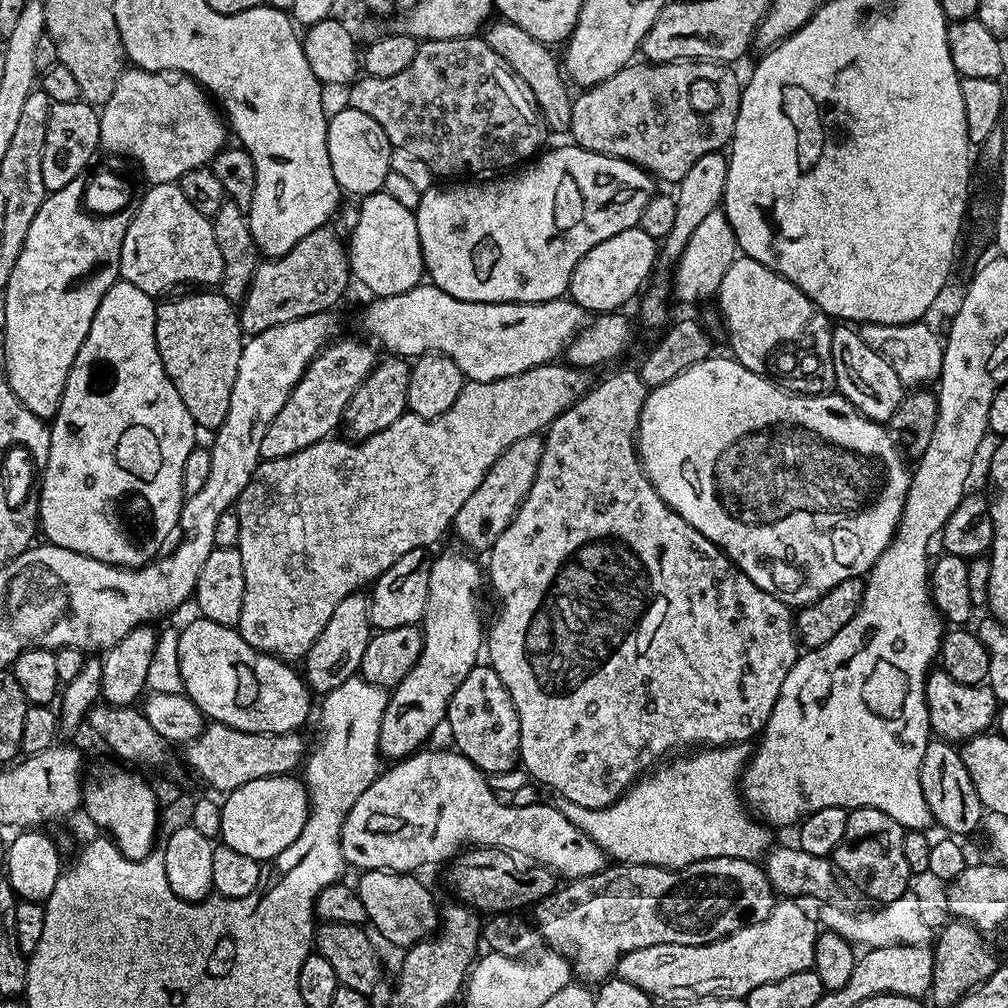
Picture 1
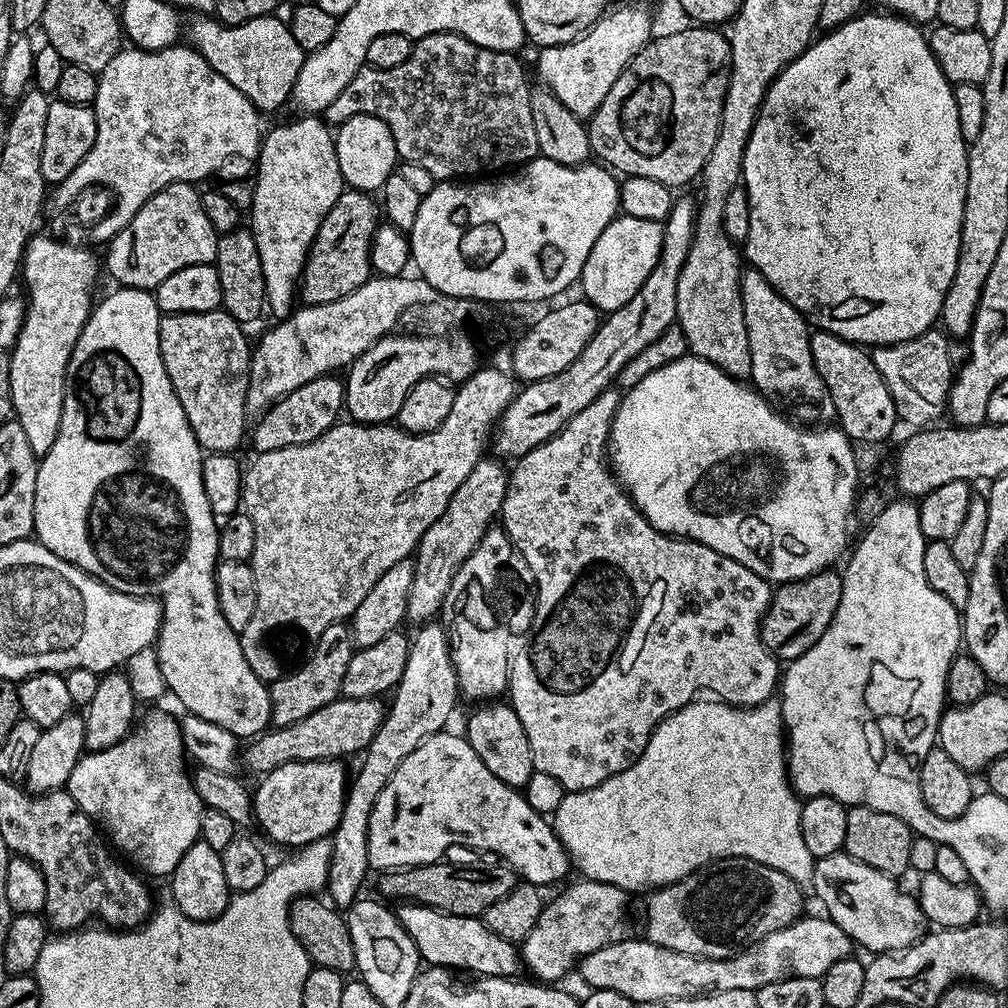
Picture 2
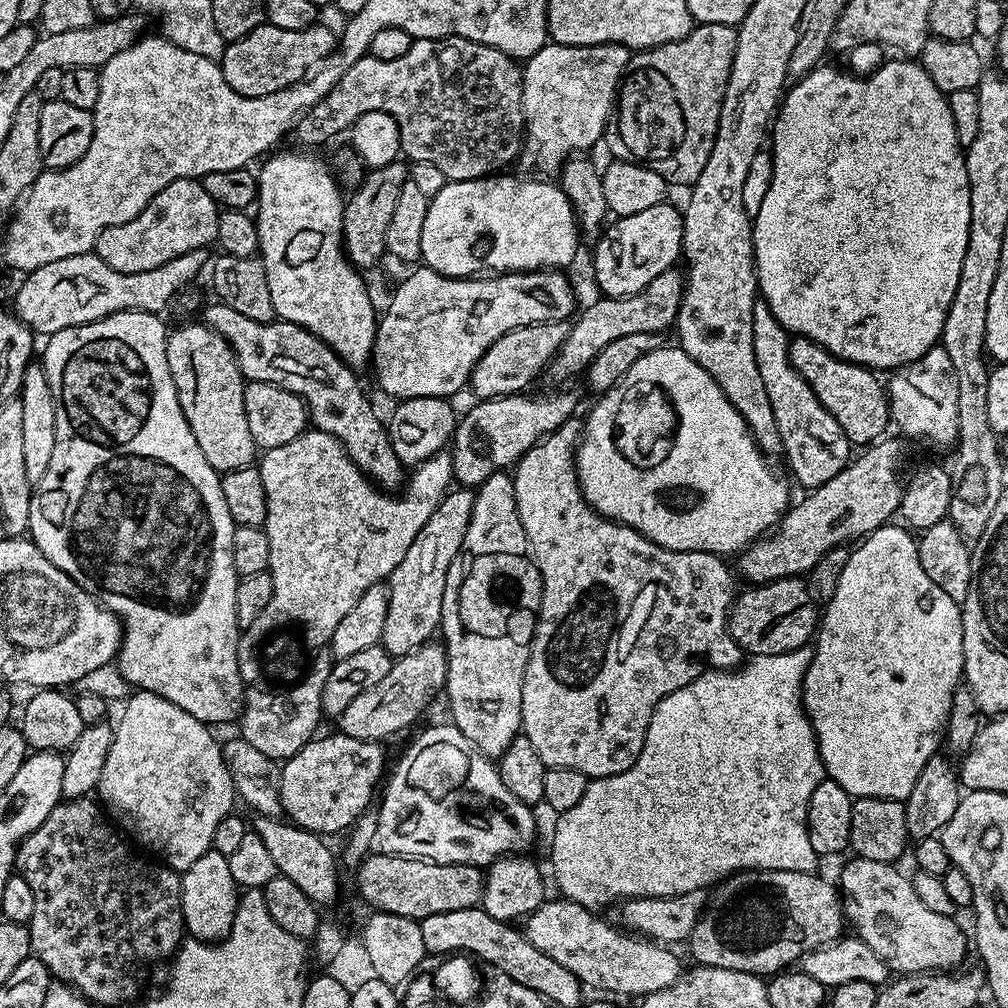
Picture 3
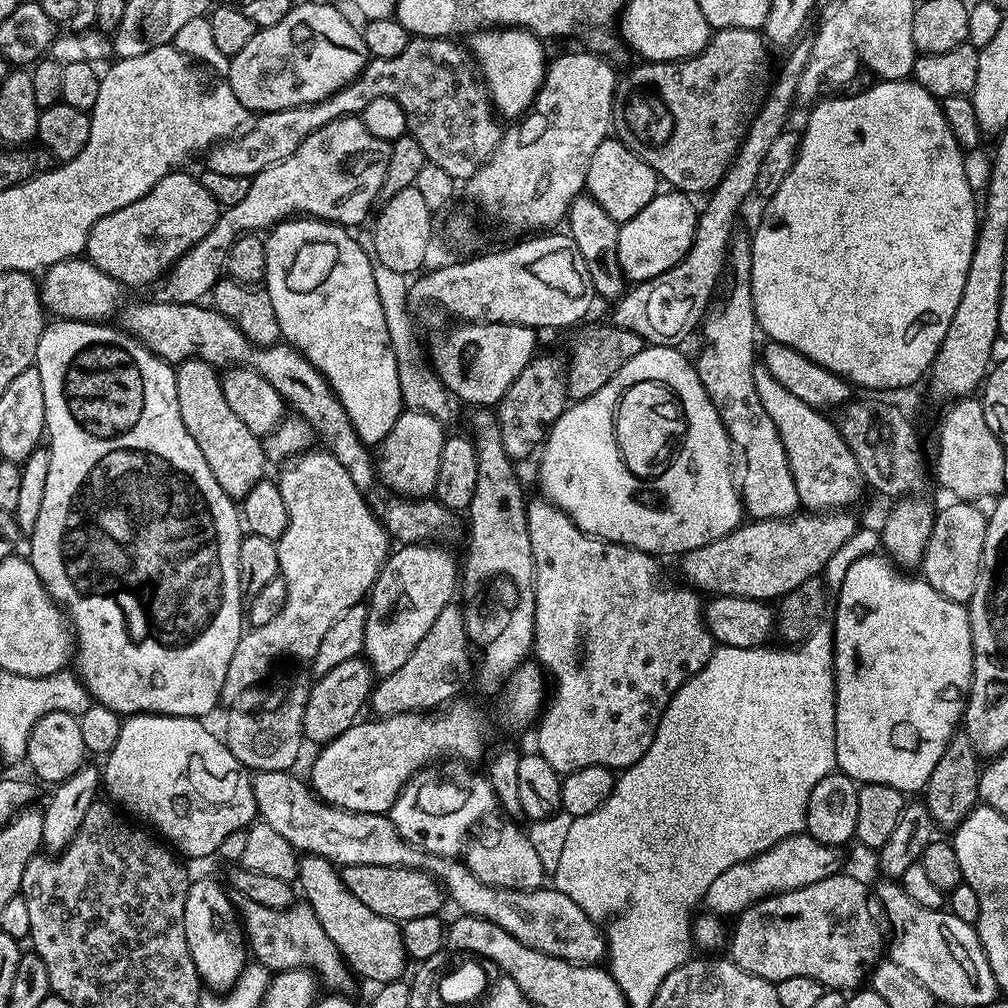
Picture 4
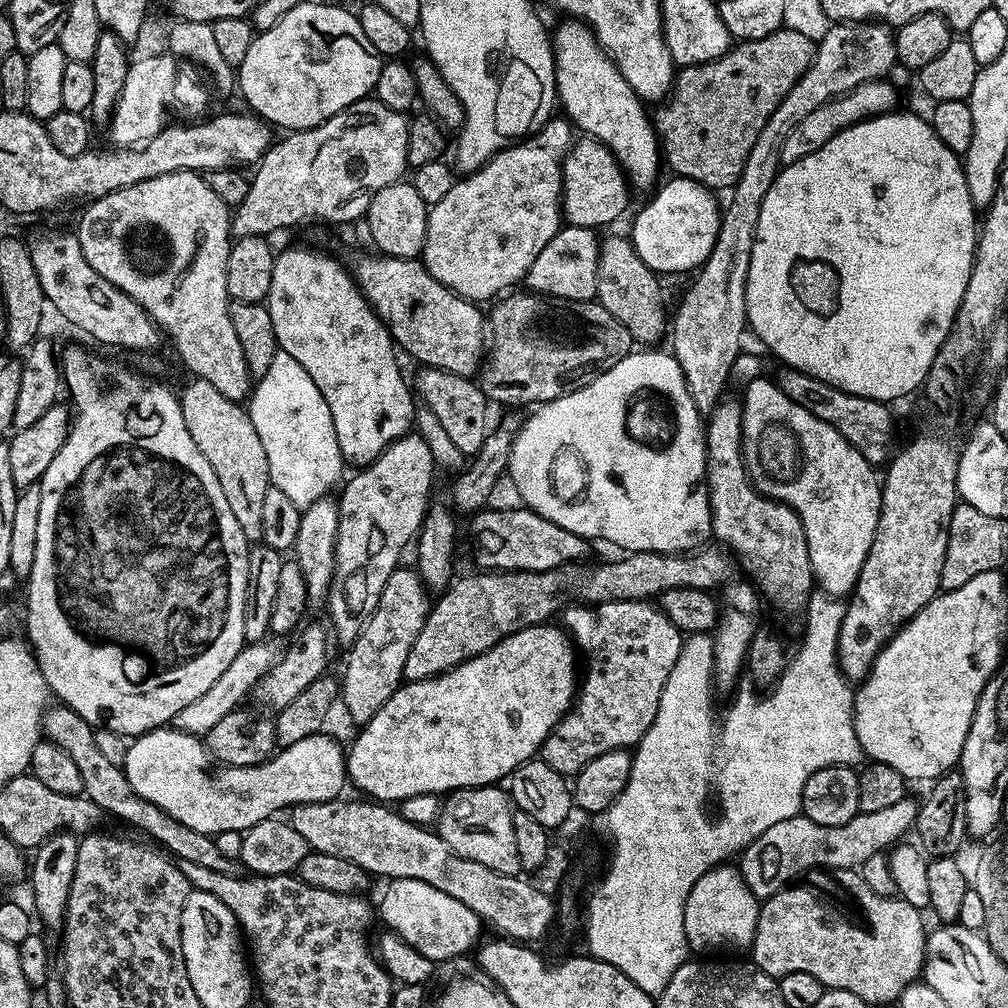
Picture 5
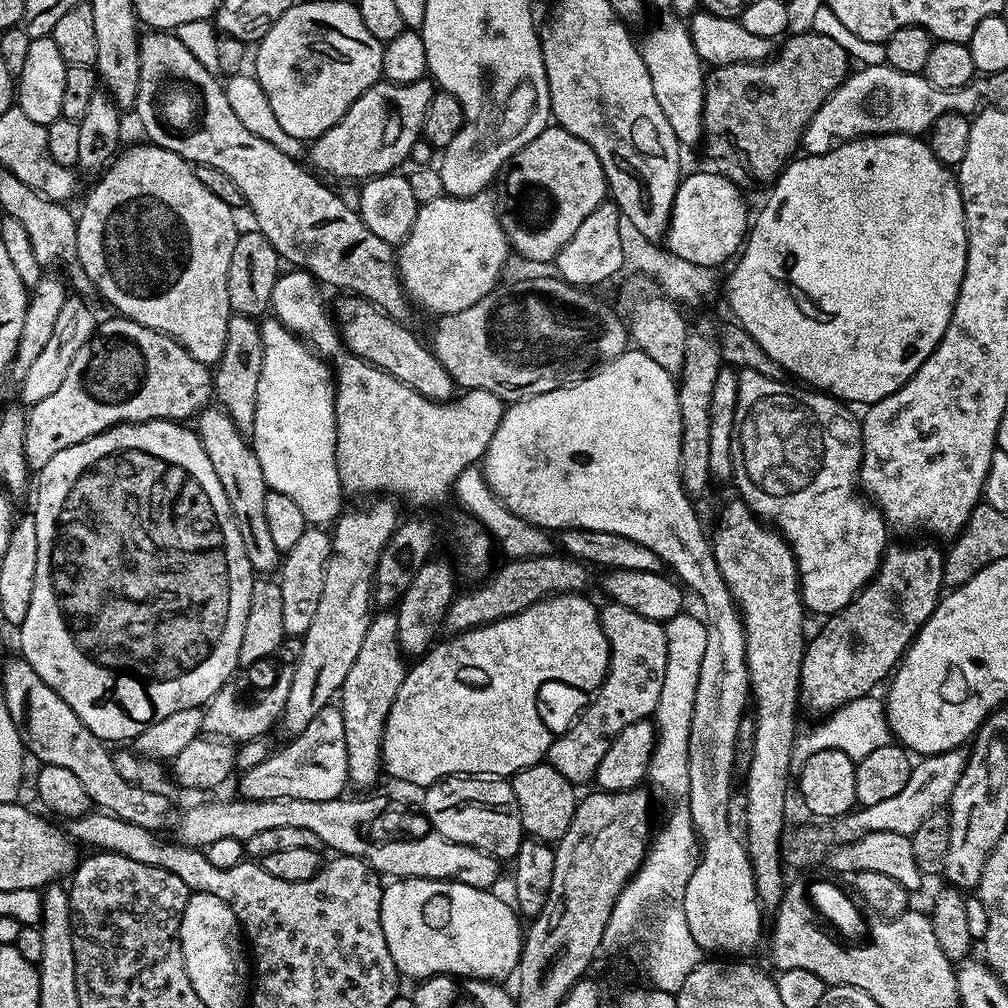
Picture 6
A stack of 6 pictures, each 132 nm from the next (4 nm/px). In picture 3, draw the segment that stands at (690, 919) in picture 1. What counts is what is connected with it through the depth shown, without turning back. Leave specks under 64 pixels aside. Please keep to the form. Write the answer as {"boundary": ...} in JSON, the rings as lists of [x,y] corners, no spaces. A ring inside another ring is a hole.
{"boundary":[[[770,870],[758,872],[734,872],[723,882],[715,885],[710,903],[700,915],[686,947],[692,951],[697,965],[714,966],[726,970],[742,970],[761,978],[771,977],[793,967],[807,952],[840,939],[846,928],[844,906],[835,883],[823,880],[816,872],[791,872]]]}

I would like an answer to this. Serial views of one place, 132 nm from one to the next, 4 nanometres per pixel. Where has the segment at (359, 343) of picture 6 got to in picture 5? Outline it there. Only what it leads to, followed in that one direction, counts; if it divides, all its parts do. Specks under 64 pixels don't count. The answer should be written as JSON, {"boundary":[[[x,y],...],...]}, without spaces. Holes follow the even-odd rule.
{"boundary":[[[421,367],[419,371],[416,384],[414,380],[414,392],[419,403],[434,412],[435,417],[442,422],[443,429],[447,431],[447,436],[458,446],[458,450],[465,458],[474,457],[480,451],[482,442],[488,437],[490,431],[488,397],[475,379],[450,374],[446,370],[437,368]]]}

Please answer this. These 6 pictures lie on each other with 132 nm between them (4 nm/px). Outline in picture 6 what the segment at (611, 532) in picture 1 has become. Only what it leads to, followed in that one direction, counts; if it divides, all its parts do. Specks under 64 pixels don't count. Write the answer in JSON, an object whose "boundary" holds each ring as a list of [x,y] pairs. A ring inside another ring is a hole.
{"boundary":[[[611,602],[605,605],[599,609],[600,625],[608,643],[608,672],[604,683],[595,689],[594,699],[572,725],[553,739],[546,757],[547,764],[577,786],[595,781],[598,762],[602,762],[606,750],[610,750],[610,742],[614,742],[630,722],[649,719],[655,713],[662,694],[662,678],[666,678],[668,643],[664,624],[642,618],[642,614],[626,610],[626,606]]]}

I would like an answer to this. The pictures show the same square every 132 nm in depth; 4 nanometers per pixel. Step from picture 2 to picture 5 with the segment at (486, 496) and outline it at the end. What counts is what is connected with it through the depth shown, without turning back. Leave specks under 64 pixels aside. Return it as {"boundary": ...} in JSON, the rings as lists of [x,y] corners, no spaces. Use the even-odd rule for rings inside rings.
{"boundary":[[[397,566],[390,578],[386,578],[386,590],[382,590],[374,614],[347,649],[348,661],[342,675],[342,708],[344,704],[349,718],[357,720],[360,726],[374,718],[374,714],[378,714],[378,710],[386,706],[390,697],[400,689],[406,658],[410,658],[410,646],[414,646],[414,638],[418,638],[418,630],[422,630],[428,617],[430,593],[415,567],[404,567]]]}

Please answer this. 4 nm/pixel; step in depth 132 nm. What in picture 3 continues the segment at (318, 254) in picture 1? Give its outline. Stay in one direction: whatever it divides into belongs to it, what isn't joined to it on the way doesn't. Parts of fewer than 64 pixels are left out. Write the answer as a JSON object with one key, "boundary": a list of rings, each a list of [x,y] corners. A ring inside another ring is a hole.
{"boundary":[[[399,159],[381,168],[371,169],[359,184],[356,192],[347,197],[344,205],[344,247],[346,255],[357,269],[372,268],[380,259],[385,259],[386,226],[390,226],[390,218],[394,214],[394,206],[398,202],[398,193],[410,178],[410,168]]]}

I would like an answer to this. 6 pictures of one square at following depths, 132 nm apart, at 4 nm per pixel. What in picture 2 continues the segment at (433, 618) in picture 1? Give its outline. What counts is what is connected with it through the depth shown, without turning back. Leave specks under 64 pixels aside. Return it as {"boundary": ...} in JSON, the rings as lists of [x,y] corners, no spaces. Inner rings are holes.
{"boundary":[[[425,622],[415,629],[416,637],[410,640],[410,654],[406,658],[406,670],[391,693],[390,703],[384,713],[378,734],[364,749],[360,768],[349,783],[347,798],[344,800],[342,818],[331,836],[332,850],[328,881],[325,884],[329,901],[340,910],[346,910],[361,892],[360,886],[370,870],[369,862],[369,822],[374,802],[386,782],[394,774],[403,760],[426,738],[436,732],[445,731],[448,719],[456,708],[458,685],[456,671],[452,665],[452,651],[448,649],[448,634],[439,622]]]}

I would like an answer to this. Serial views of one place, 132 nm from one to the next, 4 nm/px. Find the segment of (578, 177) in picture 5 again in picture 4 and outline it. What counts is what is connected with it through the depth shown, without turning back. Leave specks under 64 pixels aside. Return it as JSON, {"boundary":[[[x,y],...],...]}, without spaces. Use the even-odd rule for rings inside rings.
{"boundary":[[[609,138],[603,140],[598,148],[594,150],[594,154],[590,158],[590,168],[586,170],[586,182],[584,187],[587,195],[594,198],[594,202],[598,202],[598,206],[602,206],[602,210],[606,210],[606,214],[610,214],[610,218],[614,218],[617,222],[623,222],[634,218],[634,214],[638,214],[658,195],[658,177],[656,171],[646,162],[642,162],[640,156],[634,155],[618,138]]]}

